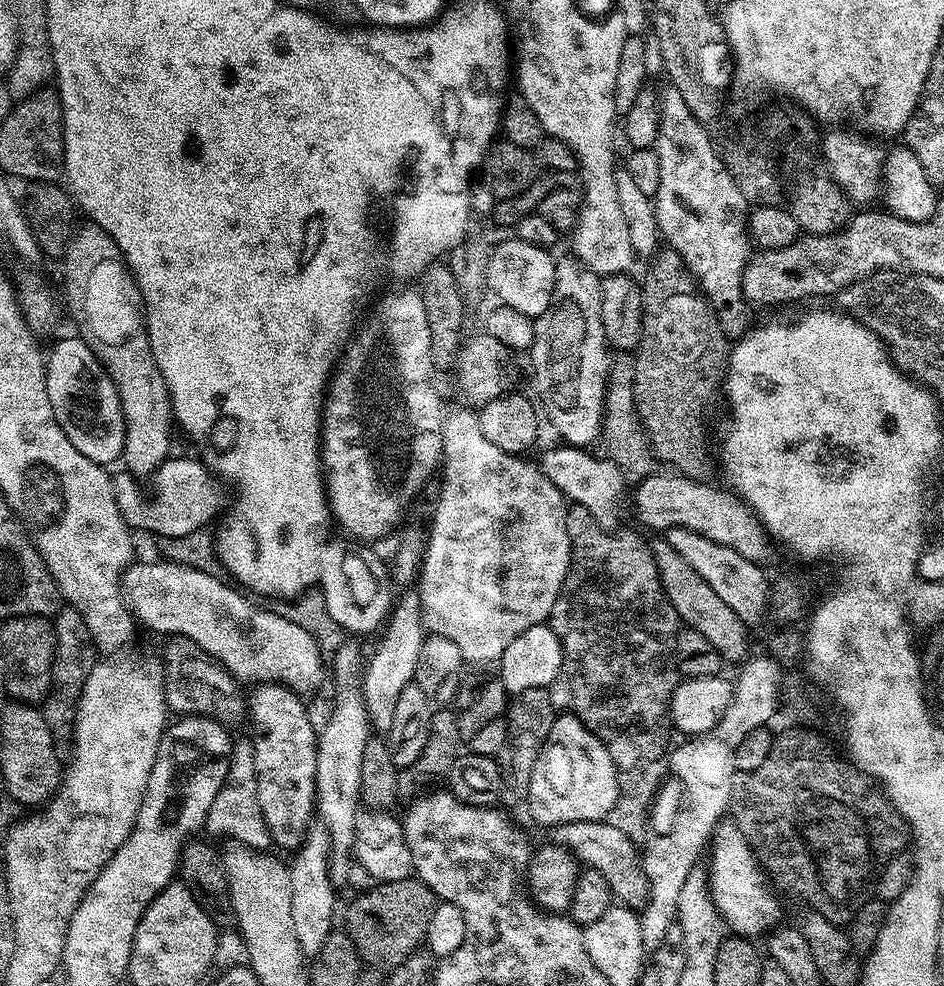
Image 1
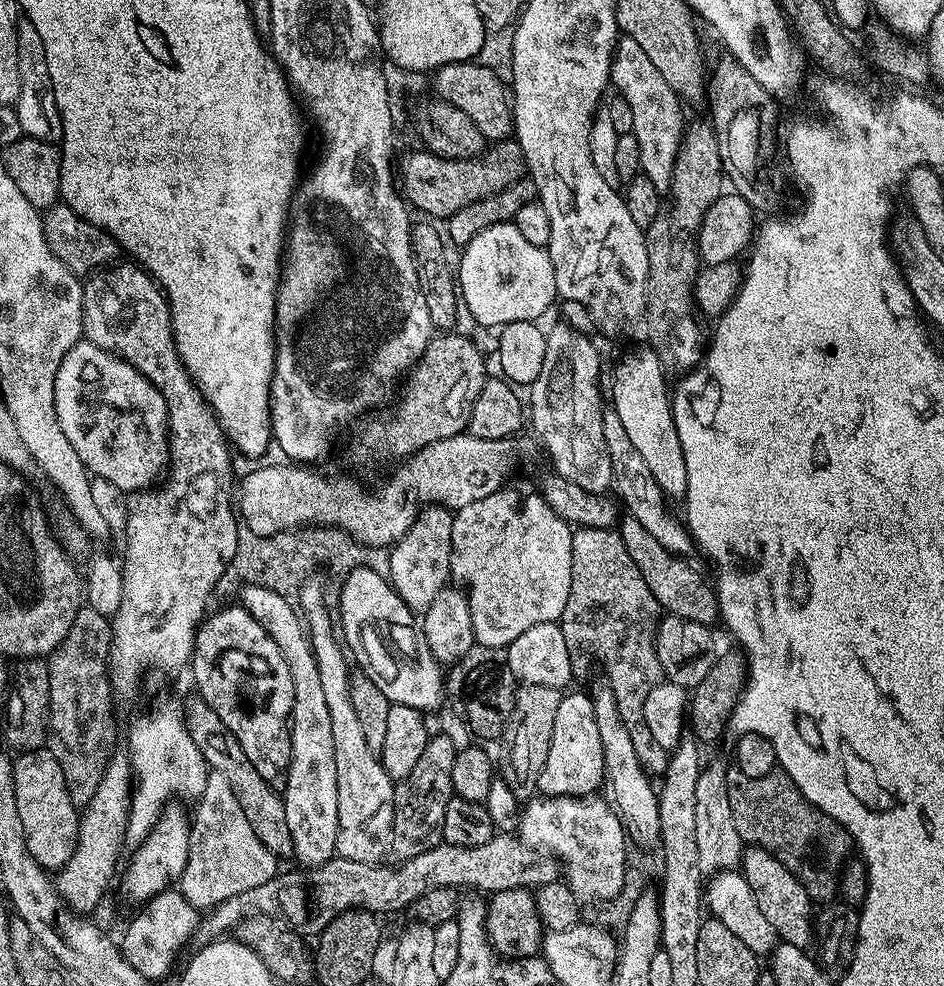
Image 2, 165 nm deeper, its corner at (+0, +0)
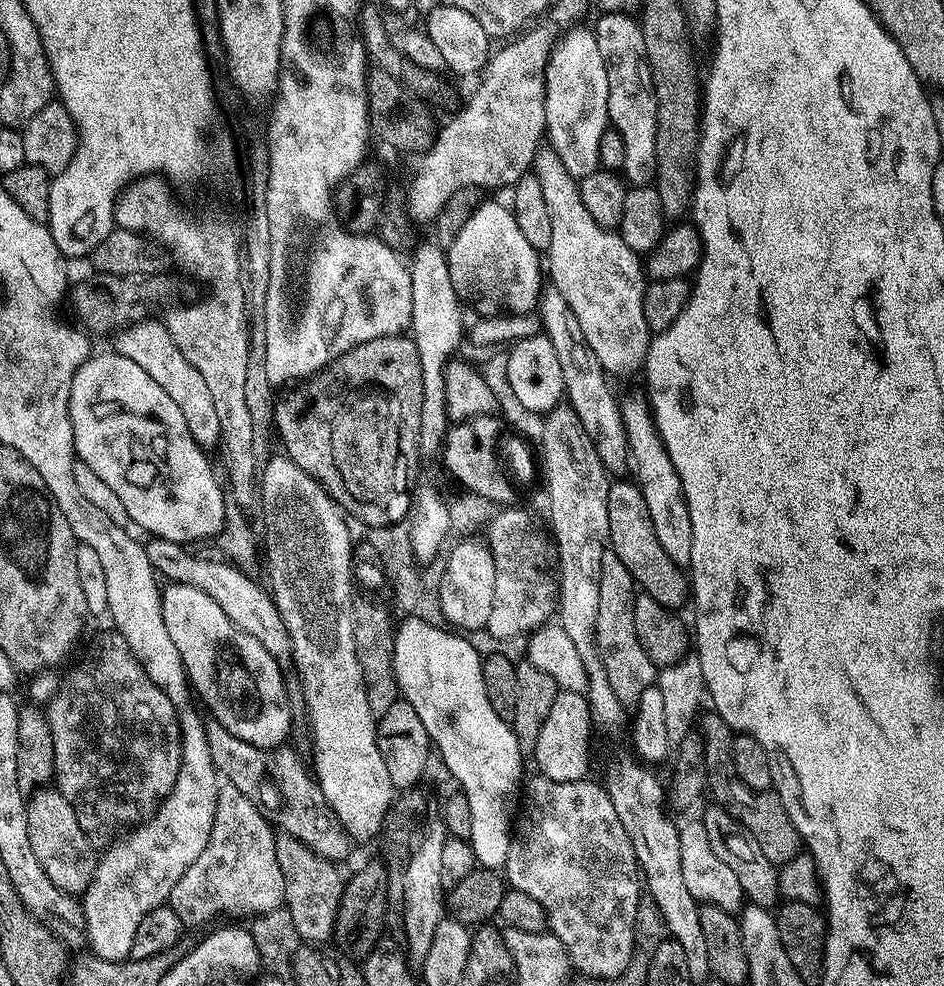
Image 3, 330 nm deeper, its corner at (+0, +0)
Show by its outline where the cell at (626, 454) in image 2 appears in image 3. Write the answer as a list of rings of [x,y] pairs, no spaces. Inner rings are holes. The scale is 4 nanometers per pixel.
[[[548,286],[541,291],[538,313],[543,335],[548,337],[550,346],[554,346],[554,354],[558,354],[558,366],[562,366],[567,403],[578,414],[578,420],[595,446],[605,471],[614,476],[621,475],[630,462],[628,435],[625,434],[618,398],[608,384],[610,382],[602,362],[598,362],[598,358],[594,358],[594,350],[586,346],[586,338],[582,334],[582,326],[578,326],[578,318],[574,318],[574,310],[570,310],[566,298],[562,298],[556,288]]]

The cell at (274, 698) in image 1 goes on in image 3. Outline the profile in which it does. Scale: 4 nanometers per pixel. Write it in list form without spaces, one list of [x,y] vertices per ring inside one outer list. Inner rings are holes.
[[[169,583],[160,593],[162,619],[166,621],[166,630],[178,646],[178,654],[184,663],[188,682],[193,693],[200,695],[209,708],[211,719],[217,720],[234,738],[250,742],[250,746],[274,749],[281,747],[292,732],[292,708],[288,705],[288,688],[284,685],[285,674],[279,662],[257,638],[244,633],[226,616],[222,607],[214,602],[210,595],[194,586]]]

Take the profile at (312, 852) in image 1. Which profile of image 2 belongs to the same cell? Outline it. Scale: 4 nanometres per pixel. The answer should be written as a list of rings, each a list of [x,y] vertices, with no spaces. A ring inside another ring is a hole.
[[[254,584],[245,585],[242,590],[241,605],[270,634],[290,666],[295,702],[292,703],[289,723],[291,760],[282,789],[283,806],[286,826],[290,829],[293,857],[305,869],[316,868],[335,856],[338,830],[337,762],[321,674],[307,629],[297,609],[290,606],[290,600],[285,595]]]

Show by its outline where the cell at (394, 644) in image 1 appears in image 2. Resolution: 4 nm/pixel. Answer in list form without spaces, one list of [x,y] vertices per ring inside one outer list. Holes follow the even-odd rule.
[[[428,506],[417,516],[414,526],[396,544],[391,545],[387,577],[392,589],[417,614],[432,605],[434,598],[449,583],[452,574],[452,517],[443,506]]]

